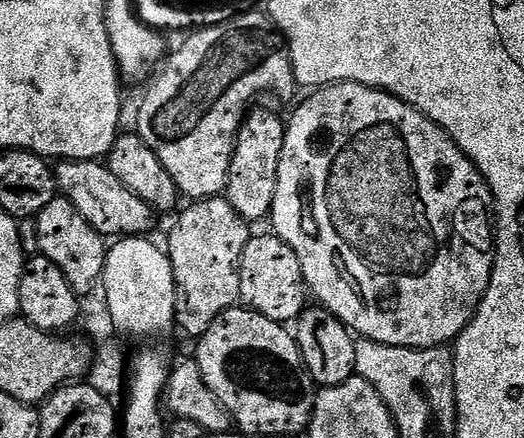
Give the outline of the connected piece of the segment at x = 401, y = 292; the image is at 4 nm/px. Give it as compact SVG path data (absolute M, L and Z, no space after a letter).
M336 82L311 94L314 95L288 118L275 198L268 215L269 221L274 221L273 233L296 252L309 293L313 297L315 294L319 298L315 299L350 327L355 335L370 338L381 346L409 346L412 350L442 348L453 343L473 318L494 270L496 234L492 229L492 195L485 178L449 134L431 118L377 86Z

